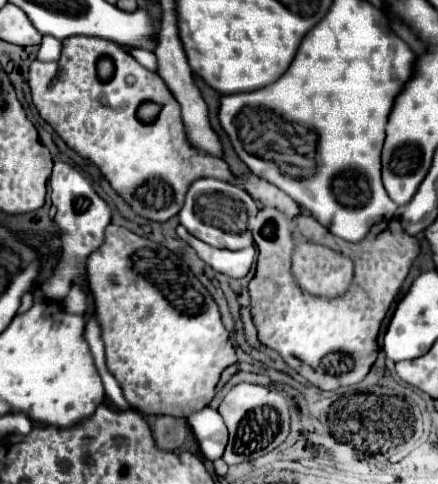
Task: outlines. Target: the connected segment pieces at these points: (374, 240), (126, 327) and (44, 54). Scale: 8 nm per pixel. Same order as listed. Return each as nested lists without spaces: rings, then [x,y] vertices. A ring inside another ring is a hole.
[[[262,208],[256,216],[256,222],[250,224],[250,230],[252,230],[254,242],[258,246],[256,274],[248,284],[250,312],[252,312],[254,326],[258,330],[258,340],[264,346],[268,346],[270,350],[272,348],[290,348],[290,368],[294,368],[298,374],[302,374],[310,384],[318,386],[320,390],[336,390],[340,386],[358,384],[368,374],[370,366],[376,360],[376,350],[378,350],[376,338],[378,338],[378,332],[380,332],[380,324],[382,324],[382,320],[384,320],[398,288],[402,286],[404,278],[408,276],[412,260],[418,256],[418,250],[420,250],[418,240],[408,236],[406,232],[402,232],[400,222],[396,218],[392,218],[392,220],[382,220],[382,222],[374,224],[370,234],[362,242],[352,244],[352,242],[346,242],[346,240],[334,236],[332,232],[328,232],[322,224],[318,224],[318,220],[314,220],[308,214],[300,214],[296,220],[288,220],[282,212],[274,210],[274,208]],[[264,224],[270,224],[274,228],[272,238],[264,238],[260,234],[260,228]],[[292,230],[296,230],[298,234],[304,234],[306,238],[318,238],[320,244],[324,244],[328,248],[344,248],[344,254],[348,254],[352,258],[354,268],[356,268],[354,282],[348,288],[348,292],[344,292],[340,298],[330,300],[330,298],[320,298],[320,296],[308,296],[296,286],[296,282],[292,280],[292,272],[290,272],[290,256],[292,256],[292,246],[294,246]],[[328,352],[346,352],[354,360],[352,370],[342,372],[342,374],[326,372],[322,360],[324,360],[324,356],[328,356]]]
[[[110,224],[102,248],[86,260],[94,312],[106,346],[106,366],[134,410],[188,416],[208,406],[220,372],[236,362],[236,354],[216,306],[198,316],[186,316],[168,304],[158,288],[132,270],[130,256],[146,246],[152,246],[152,242]]]
[[[44,36],[38,50],[38,60],[58,60],[60,48],[62,48],[60,40],[56,40],[54,36]]]

